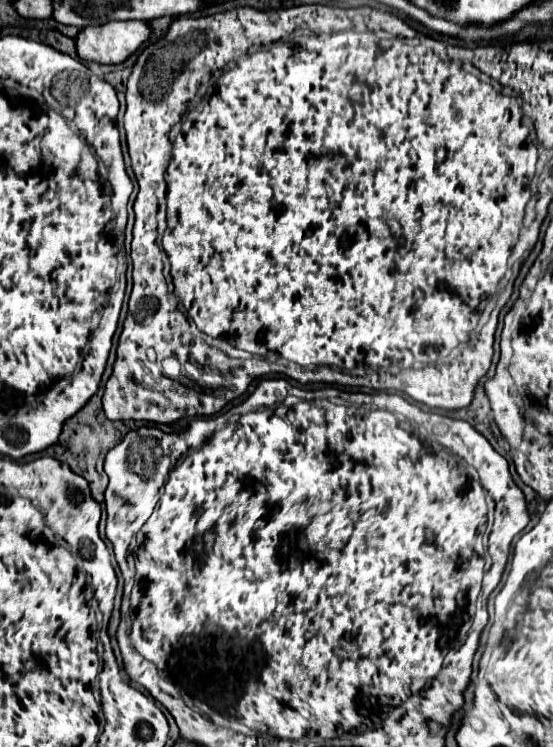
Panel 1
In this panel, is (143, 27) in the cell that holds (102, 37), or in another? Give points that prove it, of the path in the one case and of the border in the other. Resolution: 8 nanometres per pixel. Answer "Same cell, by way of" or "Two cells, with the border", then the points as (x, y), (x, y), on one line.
Same cell, by way of (123, 33)

